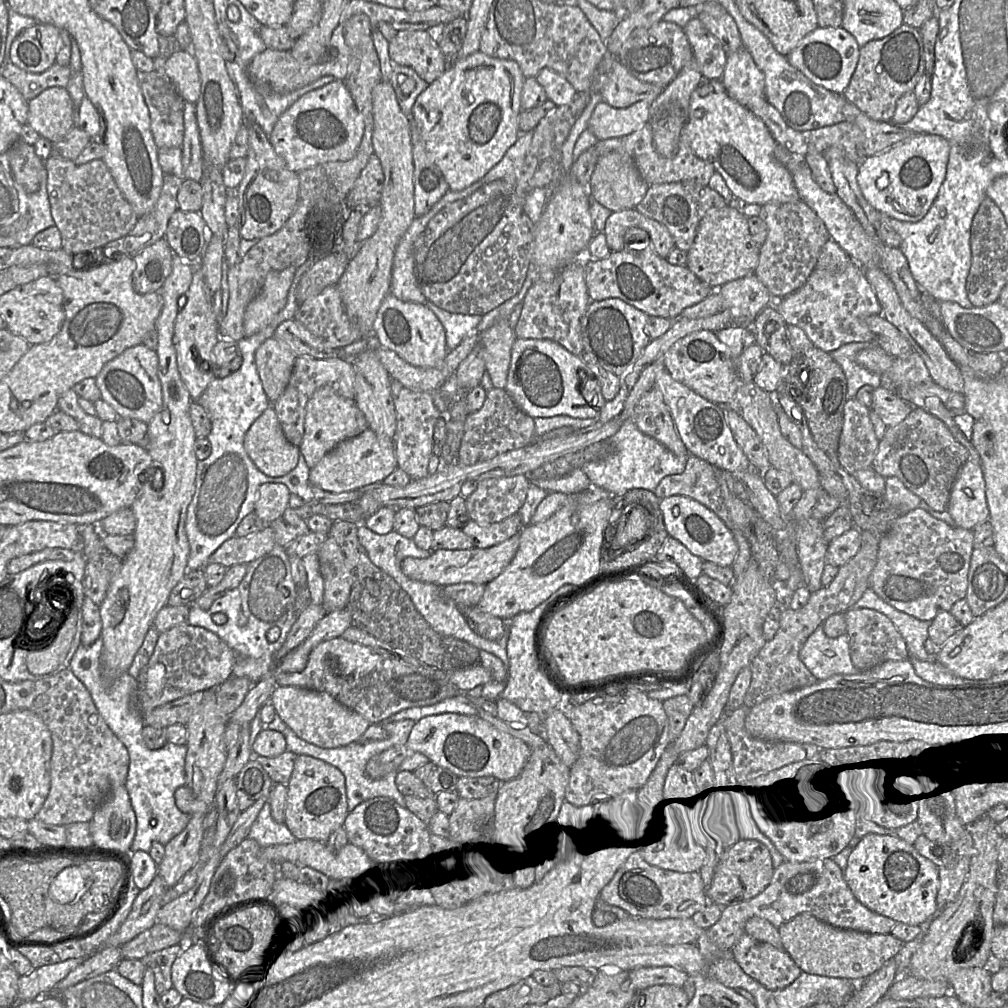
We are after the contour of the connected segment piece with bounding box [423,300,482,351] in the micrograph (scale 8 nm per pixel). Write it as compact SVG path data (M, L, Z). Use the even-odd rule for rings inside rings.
M427 300L427 304L424 303L423 305L431 309L441 321L446 332L446 344L449 351L456 348L466 337L467 333L471 329L477 328L482 320L482 316L480 315L451 313L438 307L430 300Z

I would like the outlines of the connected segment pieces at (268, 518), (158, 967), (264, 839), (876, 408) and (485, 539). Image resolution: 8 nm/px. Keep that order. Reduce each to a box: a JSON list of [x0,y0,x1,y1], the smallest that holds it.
[[254,483,290,524],[141,935,191,996],[247,801,298,848],[870,387,915,428],[459,513,522,548]]

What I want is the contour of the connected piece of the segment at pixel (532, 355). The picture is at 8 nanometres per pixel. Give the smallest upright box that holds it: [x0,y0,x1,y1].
[505,339,606,419]

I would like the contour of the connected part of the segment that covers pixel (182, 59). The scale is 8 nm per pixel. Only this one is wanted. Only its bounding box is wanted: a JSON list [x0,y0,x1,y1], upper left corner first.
[165,50,201,103]

